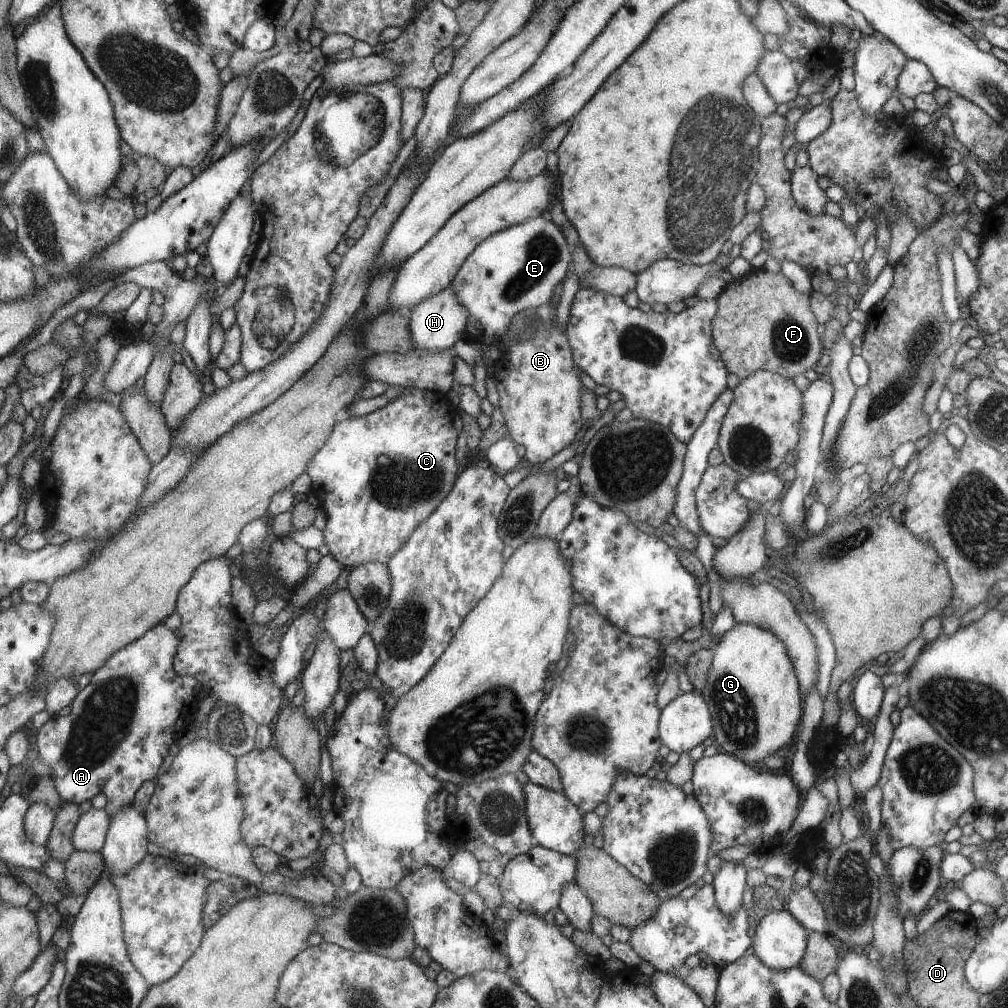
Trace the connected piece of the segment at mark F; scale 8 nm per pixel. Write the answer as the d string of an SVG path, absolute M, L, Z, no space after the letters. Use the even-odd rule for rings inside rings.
M750 268L739 279L727 284L721 296L716 298L716 316L712 320L712 340L720 351L731 374L739 380L751 376L756 370L764 370L780 374L783 378L793 376L807 370L815 364L821 354L821 341L817 320L809 310L809 295L795 292L791 282L780 272L770 274L767 270Z

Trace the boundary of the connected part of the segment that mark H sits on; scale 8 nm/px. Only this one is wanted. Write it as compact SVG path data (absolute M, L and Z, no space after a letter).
M451 283L445 289L439 290L437 294L421 300L411 308L409 316L409 334L411 334L411 344L415 344L415 349L427 350L427 352L439 352L439 350L451 349L457 340L466 335L466 322L469 314L463 304L455 298Z

